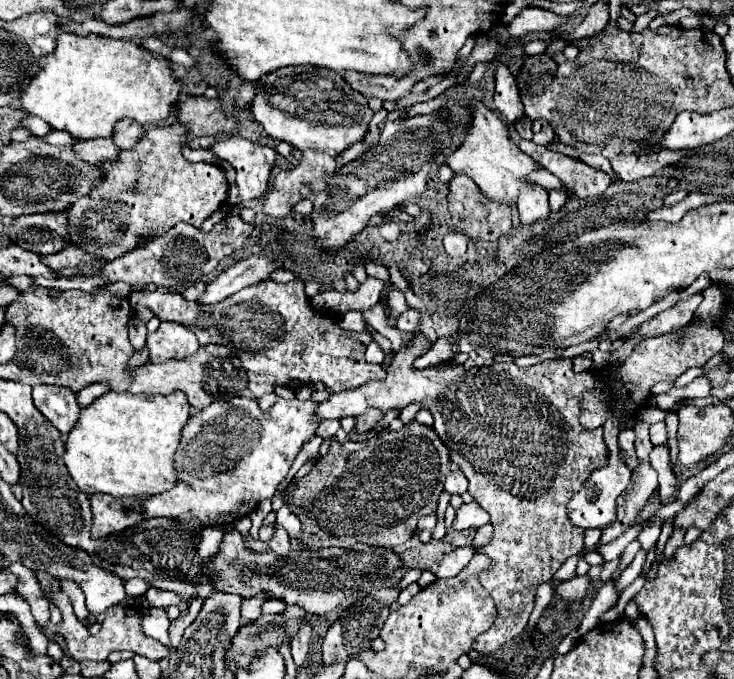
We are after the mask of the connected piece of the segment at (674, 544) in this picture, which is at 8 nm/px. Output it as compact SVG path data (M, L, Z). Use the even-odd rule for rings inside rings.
M675 528L675 530L673 530L673 534L671 534L671 538L669 538L669 542L667 542L665 550L663 550L663 556L665 556L665 558L669 558L681 544L685 544L685 542L683 542L683 536L685 536L685 530L683 530L683 528Z

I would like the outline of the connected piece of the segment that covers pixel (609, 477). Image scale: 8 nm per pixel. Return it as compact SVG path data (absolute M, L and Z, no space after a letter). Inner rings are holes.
M611 416L605 424L603 424L603 430L605 430L605 444L607 444L607 450L609 450L609 456L607 456L607 462L603 468L591 472L591 476L585 480L583 488L579 492L573 494L573 498L569 500L567 504L567 516L571 520L571 524L579 526L579 528L603 528L607 526L609 522L615 520L615 498L627 488L629 484L629 478L631 478L631 472L629 468L623 464L623 460L619 458L619 446L617 446L617 434L619 434L619 418Z

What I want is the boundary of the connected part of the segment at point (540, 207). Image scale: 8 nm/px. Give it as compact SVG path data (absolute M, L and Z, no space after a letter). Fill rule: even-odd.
M523 186L517 198L517 210L519 210L519 220L523 224L535 224L547 220L551 212L547 202L547 190L537 186Z

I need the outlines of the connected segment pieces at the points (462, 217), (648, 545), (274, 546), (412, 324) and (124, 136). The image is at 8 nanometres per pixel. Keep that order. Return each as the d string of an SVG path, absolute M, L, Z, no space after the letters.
M455 174L449 184L449 212L457 232L485 242L495 242L511 230L511 210L507 204L491 204L491 200L479 190L479 186L465 174Z
M654 525L651 527L647 527L643 531L640 532L638 536L638 540L641 543L641 547L649 552L655 547L655 544L658 540L658 537L661 533L661 525Z
M275 526L275 534L273 534L273 538L269 540L269 548L273 550L273 552L277 552L277 554L289 554L289 550L291 550L291 538L289 538L289 534L285 532L285 528L283 526Z
M409 308L407 312L403 312L403 314L397 318L395 328L403 330L403 332L415 332L417 322L419 322L419 312L417 312L417 310L413 310L413 308Z
M121 120L115 124L111 140L119 150L129 150L133 148L133 144L137 144L137 140L141 140L143 136L143 128L133 122L133 120Z

